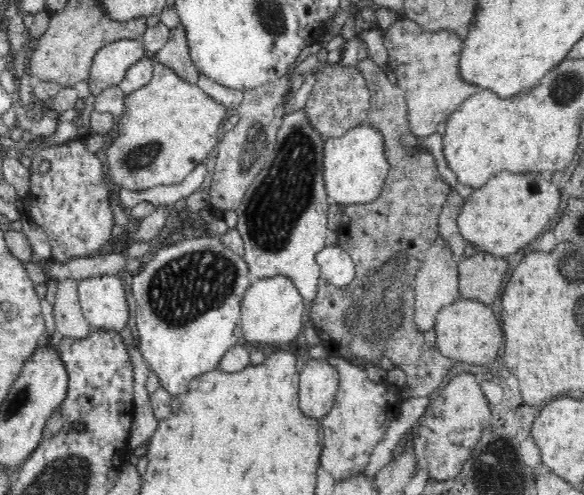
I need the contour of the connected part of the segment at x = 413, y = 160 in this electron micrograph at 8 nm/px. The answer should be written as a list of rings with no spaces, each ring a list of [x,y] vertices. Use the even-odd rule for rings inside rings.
[[[377,66],[377,70],[367,70],[359,73],[367,80],[370,91],[370,108],[367,122],[373,129],[377,129],[384,138],[384,155],[388,159],[390,169],[386,176],[381,196],[368,203],[347,205],[341,215],[340,227],[337,230],[337,244],[346,249],[356,266],[354,279],[341,291],[332,287],[321,285],[317,289],[316,300],[307,309],[307,319],[315,324],[320,344],[328,355],[345,358],[353,366],[363,369],[363,360],[372,363],[387,356],[395,368],[406,372],[406,385],[408,390],[402,389],[399,396],[405,400],[411,397],[431,397],[446,372],[455,362],[442,355],[429,356],[423,340],[423,333],[414,326],[414,276],[424,263],[426,254],[431,250],[435,239],[438,238],[438,216],[442,206],[447,200],[451,188],[437,171],[433,155],[422,146],[403,146],[400,138],[410,133],[407,123],[407,106],[405,93],[389,80],[385,70]]]

